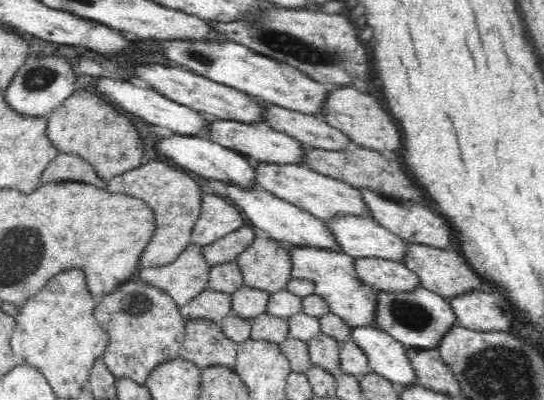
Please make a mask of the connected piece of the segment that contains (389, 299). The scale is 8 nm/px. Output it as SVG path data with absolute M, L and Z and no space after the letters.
M419 286L413 292L378 292L375 328L390 334L407 347L427 350L439 346L449 328L457 326L451 305L438 294Z

